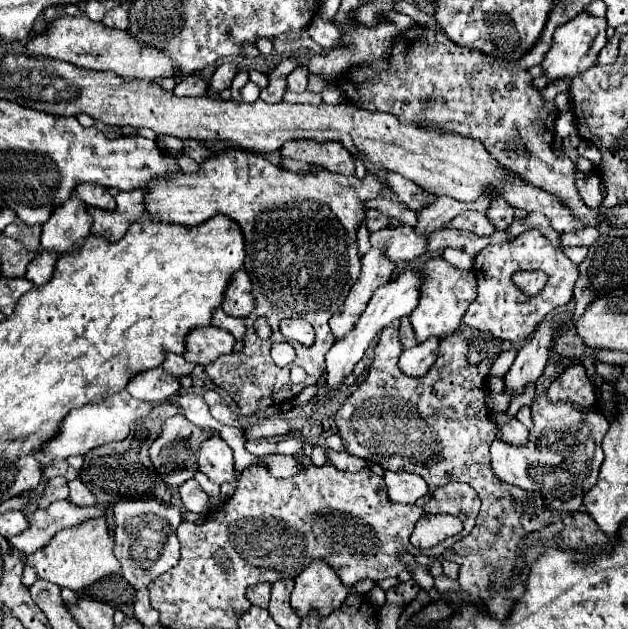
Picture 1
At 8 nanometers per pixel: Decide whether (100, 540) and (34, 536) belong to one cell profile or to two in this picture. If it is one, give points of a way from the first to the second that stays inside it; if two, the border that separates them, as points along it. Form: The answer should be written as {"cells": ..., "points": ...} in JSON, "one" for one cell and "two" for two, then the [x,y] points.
{"cells":"two","points":[[23,555],[33,554],[36,550],[42,549],[52,539],[52,536],[59,531],[77,526],[86,520],[106,517]]}

